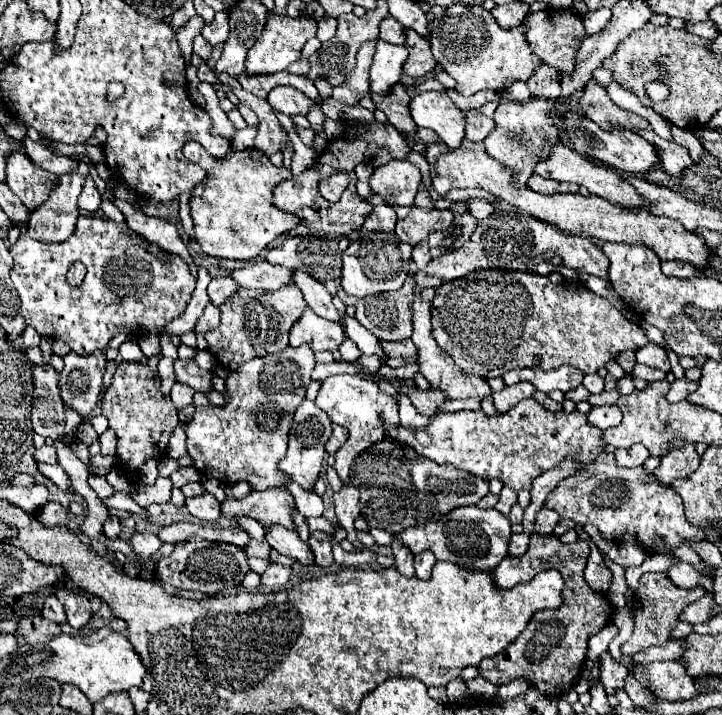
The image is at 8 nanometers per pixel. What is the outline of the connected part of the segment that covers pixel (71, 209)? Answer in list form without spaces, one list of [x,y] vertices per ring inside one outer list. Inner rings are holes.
[[[80,163],[74,173],[60,177],[58,187],[50,193],[48,201],[32,211],[27,225],[27,234],[30,237],[48,243],[60,243],[72,237],[72,231],[76,229],[76,219],[80,215],[76,199],[82,191],[86,173],[88,165]]]

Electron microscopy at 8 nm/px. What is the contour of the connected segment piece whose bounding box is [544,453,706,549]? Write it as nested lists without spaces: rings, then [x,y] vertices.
[[[600,453],[588,469],[562,479],[544,505],[562,519],[572,519],[576,525],[596,525],[608,543],[631,543],[646,549],[656,549],[658,543],[663,543],[666,549],[673,549],[706,539],[700,527],[688,523],[676,491],[656,483],[654,473],[648,473],[644,467],[616,467],[612,453]]]

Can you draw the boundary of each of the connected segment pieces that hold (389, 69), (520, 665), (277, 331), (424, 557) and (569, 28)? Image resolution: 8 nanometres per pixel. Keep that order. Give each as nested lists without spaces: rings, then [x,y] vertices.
[[[382,39],[376,41],[376,53],[370,67],[370,85],[374,93],[386,93],[394,83],[400,81],[402,63],[406,61],[408,51],[402,45],[390,45]]]
[[[532,535],[528,551],[524,555],[502,559],[502,563],[494,569],[496,585],[502,589],[514,587],[516,583],[522,581],[530,581],[540,571],[558,569],[564,575],[564,589],[562,589],[564,605],[558,609],[538,611],[524,629],[524,633],[518,635],[500,655],[494,655],[492,659],[482,659],[478,669],[484,679],[502,685],[512,681],[514,677],[524,675],[536,689],[556,699],[574,685],[574,679],[580,677],[582,673],[588,639],[608,623],[614,611],[606,595],[592,591],[584,581],[588,555],[590,555],[590,545],[584,539],[578,539],[576,543],[562,543],[558,537]]]
[[[288,283],[288,287],[280,287],[276,291],[240,289],[236,295],[232,295],[232,299],[226,299],[218,307],[222,321],[214,331],[206,333],[208,347],[222,367],[234,371],[252,357],[286,349],[288,331],[292,329],[292,323],[300,319],[306,307],[304,295],[294,283]]]
[[[424,551],[422,555],[414,557],[414,567],[416,567],[416,577],[420,579],[428,579],[432,573],[432,567],[436,563],[436,557],[430,551]]]
[[[546,9],[538,13],[530,13],[526,17],[528,31],[526,39],[530,43],[530,49],[550,67],[558,71],[574,71],[576,69],[576,51],[580,47],[580,41],[586,37],[586,29],[582,23],[582,17],[570,9]]]

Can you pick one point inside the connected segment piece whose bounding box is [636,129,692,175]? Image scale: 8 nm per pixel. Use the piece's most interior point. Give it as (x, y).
(674, 158)

